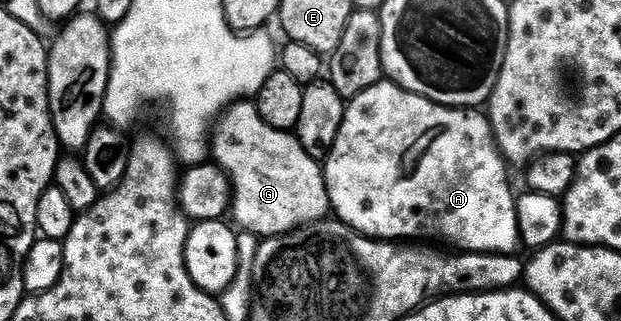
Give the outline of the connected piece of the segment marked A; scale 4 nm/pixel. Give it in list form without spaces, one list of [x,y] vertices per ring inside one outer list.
[[[384,78],[379,83],[369,86],[361,94],[357,94],[352,100],[346,101],[347,109],[345,118],[341,122],[341,134],[337,134],[337,142],[333,142],[331,155],[322,165],[323,177],[327,183],[327,193],[331,199],[331,212],[344,224],[348,224],[353,230],[357,230],[363,236],[369,236],[373,240],[385,240],[388,242],[439,242],[444,240],[452,244],[452,249],[459,252],[505,252],[508,254],[520,247],[519,223],[517,222],[517,192],[511,189],[507,181],[509,164],[504,159],[503,153],[495,141],[495,133],[491,131],[491,121],[482,111],[469,108],[450,108],[444,104],[435,104],[429,98],[421,94],[413,94],[405,90],[394,80]]]

